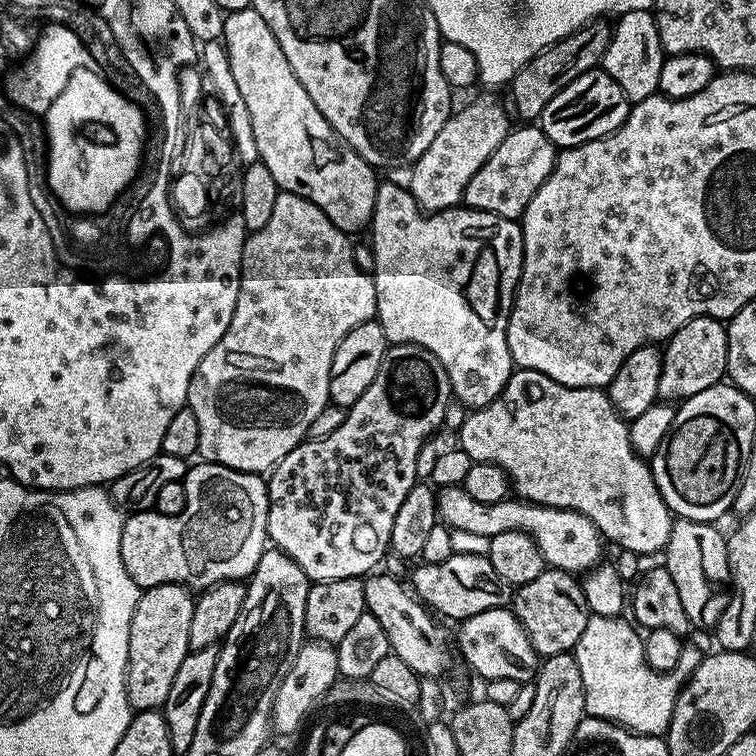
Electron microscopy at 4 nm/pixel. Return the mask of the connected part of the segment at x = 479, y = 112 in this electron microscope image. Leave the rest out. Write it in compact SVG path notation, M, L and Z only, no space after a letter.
M472 100L465 108L457 107L448 117L446 126L438 130L434 142L426 146L426 154L410 165L406 187L423 211L429 214L445 212L463 201L470 178L482 170L490 154L494 154L494 150L498 150L508 137L510 112L501 104L496 100Z

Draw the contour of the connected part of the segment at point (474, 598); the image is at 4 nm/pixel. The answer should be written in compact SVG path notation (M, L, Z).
M453 552L446 562L417 564L412 572L411 591L437 617L449 616L453 622L459 622L474 614L482 614L482 610L503 608L509 603L510 585L494 574L494 566L490 566L487 556Z

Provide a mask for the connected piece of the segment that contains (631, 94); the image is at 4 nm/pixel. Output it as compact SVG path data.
M630 10L619 13L617 24L612 28L612 37L606 46L602 67L626 94L629 102L645 100L658 92L658 74L662 74L664 57L662 38L658 38L656 17L649 10Z

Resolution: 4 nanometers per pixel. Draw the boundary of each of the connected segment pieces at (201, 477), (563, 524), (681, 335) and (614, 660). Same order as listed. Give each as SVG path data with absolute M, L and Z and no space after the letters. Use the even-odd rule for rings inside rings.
M196 462L189 467L188 475L184 477L183 481L186 486L186 510L182 510L182 514L167 516L166 514L158 514L155 510L149 510L131 513L125 519L122 526L122 566L126 566L126 574L130 574L130 578L134 578L134 582L141 590L163 584L182 584L189 590L203 590L227 580L247 581L252 571L258 566L258 558L262 558L264 549L270 544L268 539L268 486L265 477L255 472L230 470L221 464Z
M455 484L437 491L436 515L452 530L467 530L469 534L482 534L489 538L494 534L506 534L508 530L527 532L530 538L534 538L545 565L562 572L571 574L590 572L601 563L603 557L600 555L603 554L605 545L602 543L600 531L590 518L574 510L547 508L519 498L478 502L463 486Z
M709 316L694 318L682 326L663 345L662 378L658 378L658 394L664 402L683 402L710 386L721 383L728 370L728 329L725 321Z
M589 615L586 630L582 630L582 638L578 638L574 655L578 670L582 670L582 686L586 694L584 711L594 718L629 728L639 736L664 736L670 726L678 694L700 665L702 652L690 642L685 643L682 658L678 658L678 666L674 666L674 670L655 672L646 662L641 633L625 620L620 616Z

